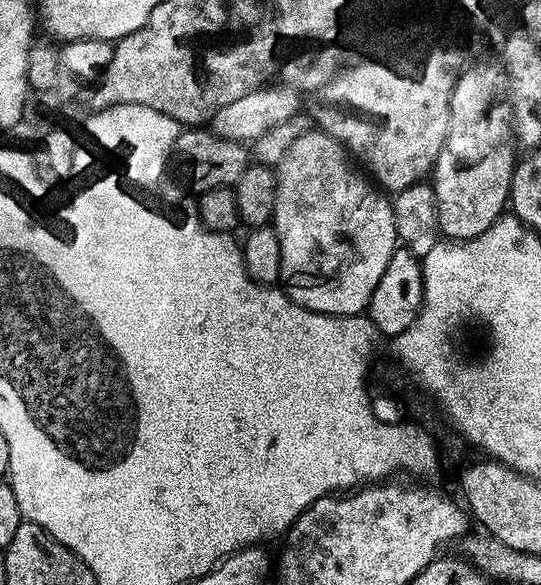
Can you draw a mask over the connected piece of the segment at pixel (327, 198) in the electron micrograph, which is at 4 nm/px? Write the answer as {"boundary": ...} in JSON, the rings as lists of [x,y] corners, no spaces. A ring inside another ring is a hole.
{"boundary":[[[313,128],[308,134],[302,134],[301,136],[297,136],[297,140],[293,140],[293,144],[285,152],[285,156],[279,161],[279,165],[275,170],[275,217],[273,219],[273,225],[277,232],[277,240],[281,246],[281,272],[279,273],[279,282],[285,287],[285,293],[288,298],[293,299],[297,305],[303,306],[307,310],[312,310],[318,314],[338,314],[340,316],[362,315],[366,311],[369,303],[371,303],[373,288],[377,288],[377,280],[381,280],[381,276],[385,273],[385,264],[389,264],[389,260],[397,248],[391,198],[386,193],[376,189],[348,161],[348,158],[349,155],[343,143],[337,141],[335,138],[331,138],[328,134],[323,133],[322,130]]]}

